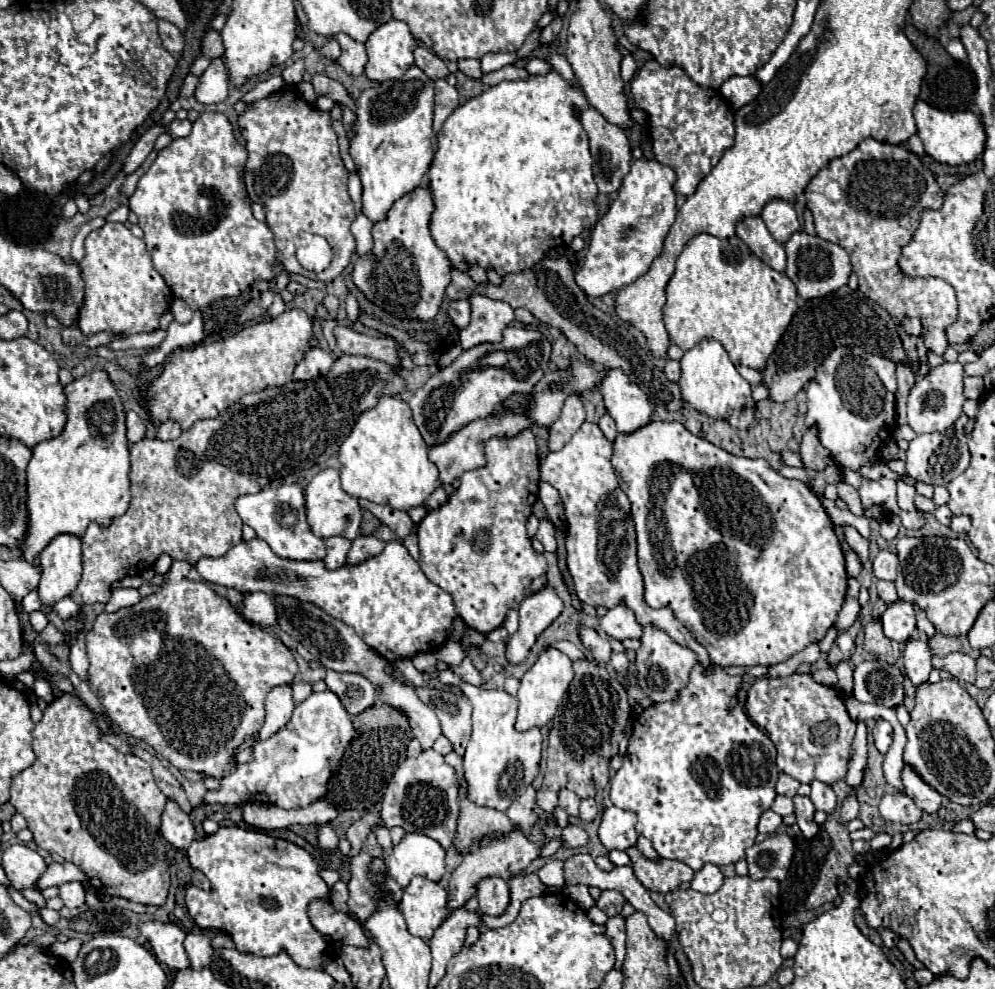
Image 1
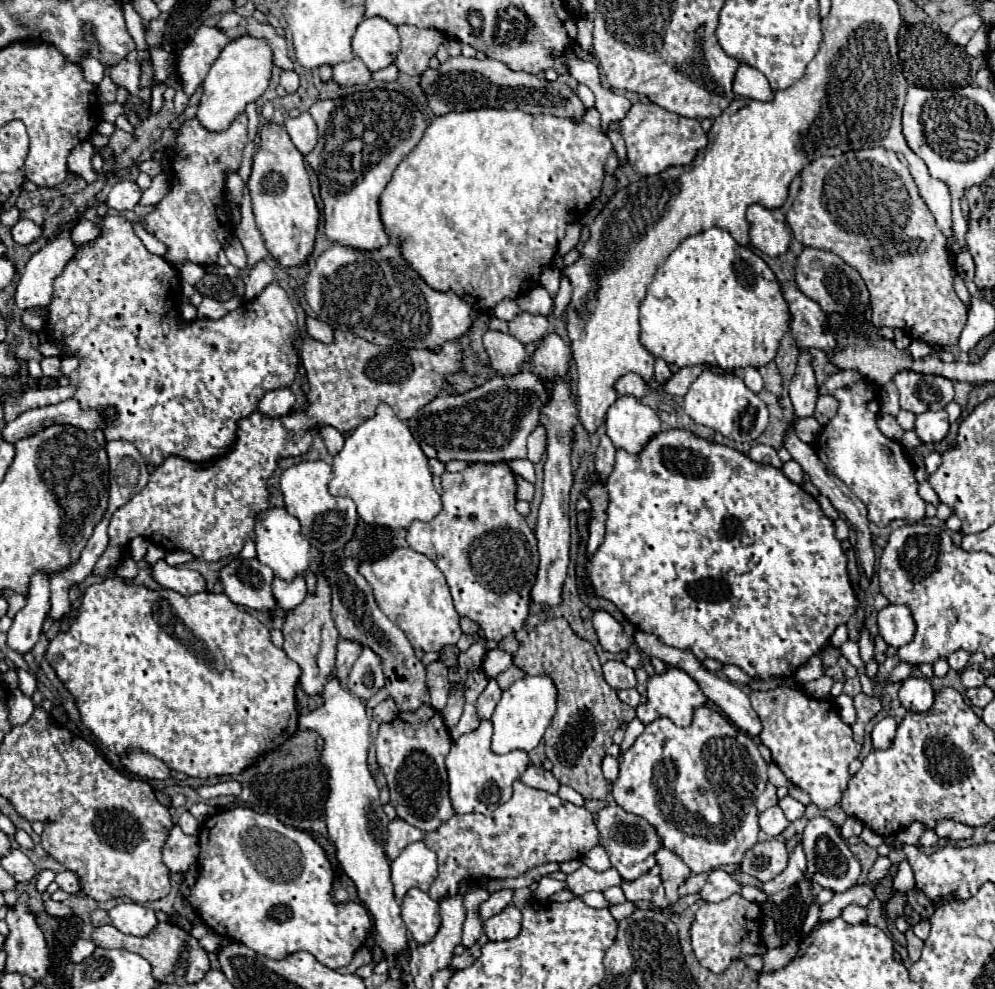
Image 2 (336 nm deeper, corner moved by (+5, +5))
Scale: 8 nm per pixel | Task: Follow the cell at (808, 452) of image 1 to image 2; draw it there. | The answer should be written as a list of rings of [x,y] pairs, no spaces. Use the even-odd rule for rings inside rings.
[[[820,395],[814,417],[818,419],[820,425],[826,425],[836,415],[836,409],[838,409],[838,401],[832,395]]]

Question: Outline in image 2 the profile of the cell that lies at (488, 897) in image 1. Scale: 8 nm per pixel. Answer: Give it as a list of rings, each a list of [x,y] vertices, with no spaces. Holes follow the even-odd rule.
[[[510,905],[506,911],[492,915],[490,919],[482,921],[484,925],[484,935],[490,941],[504,941],[504,939],[514,939],[518,935],[518,931],[522,923],[522,913],[520,909],[516,909],[514,905]]]

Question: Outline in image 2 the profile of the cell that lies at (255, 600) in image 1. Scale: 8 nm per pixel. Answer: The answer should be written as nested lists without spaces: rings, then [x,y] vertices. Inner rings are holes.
[[[164,559],[152,565],[152,577],[158,581],[164,589],[174,589],[182,595],[192,595],[198,591],[206,589],[204,577],[198,571],[182,569],[182,567],[172,567]]]

